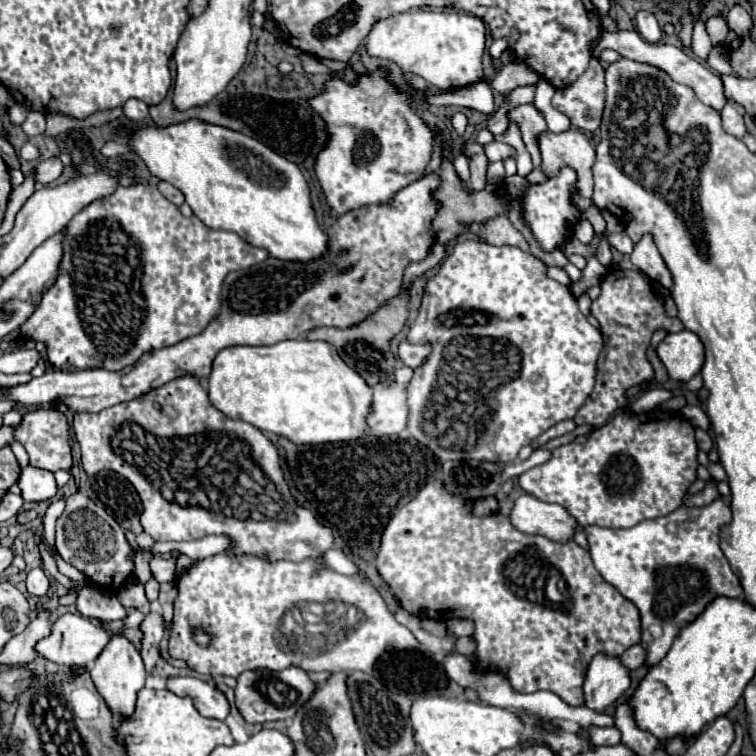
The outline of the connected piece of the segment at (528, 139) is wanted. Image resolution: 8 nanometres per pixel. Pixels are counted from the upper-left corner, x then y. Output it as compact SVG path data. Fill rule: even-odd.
M520 105L520 107L512 109L508 115L510 115L510 121L516 121L520 125L526 149L532 155L532 163L538 167L542 163L542 157L538 151L538 137L544 131L548 131L544 117L538 113L538 109L534 105Z

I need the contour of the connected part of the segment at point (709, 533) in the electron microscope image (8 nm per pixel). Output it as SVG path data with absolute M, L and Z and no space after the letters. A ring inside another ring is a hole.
M716 499L706 507L682 505L670 515L642 521L630 529L604 529L598 525L584 527L596 569L640 611L640 645L646 649L646 669L664 659L678 631L686 623L692 623L710 599L718 595L736 599L744 597L740 579L730 569L730 563L720 549L720 531L730 521L730 507L722 499ZM652 623L662 627L662 637L654 639L648 633L648 625Z

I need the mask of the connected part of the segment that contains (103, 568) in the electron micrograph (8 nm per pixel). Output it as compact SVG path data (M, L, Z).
M78 491L66 499L66 509L56 521L56 551L66 563L86 573L86 577L98 587L114 587L114 591L118 591L118 587L124 585L134 573L134 563L126 561L132 547L126 541L122 527L90 497Z

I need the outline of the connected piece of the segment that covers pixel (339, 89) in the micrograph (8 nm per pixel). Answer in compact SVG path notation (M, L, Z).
M386 67L358 75L356 83L332 75L322 93L308 103L326 125L328 139L314 161L314 173L332 217L366 205L390 205L396 191L424 175L434 149L434 131L412 109L410 89L402 91L388 81Z

